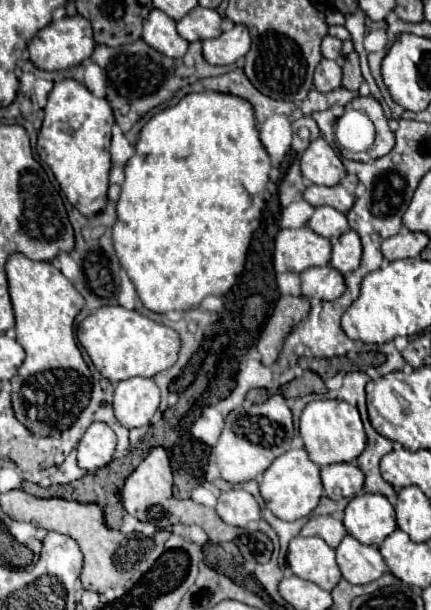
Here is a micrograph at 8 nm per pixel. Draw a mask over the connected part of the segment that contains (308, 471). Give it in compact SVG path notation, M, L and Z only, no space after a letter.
M290 449L288 453L274 459L274 463L264 471L260 481L260 495L266 507L282 521L296 521L308 517L324 495L320 481L320 467L310 461L306 449Z

